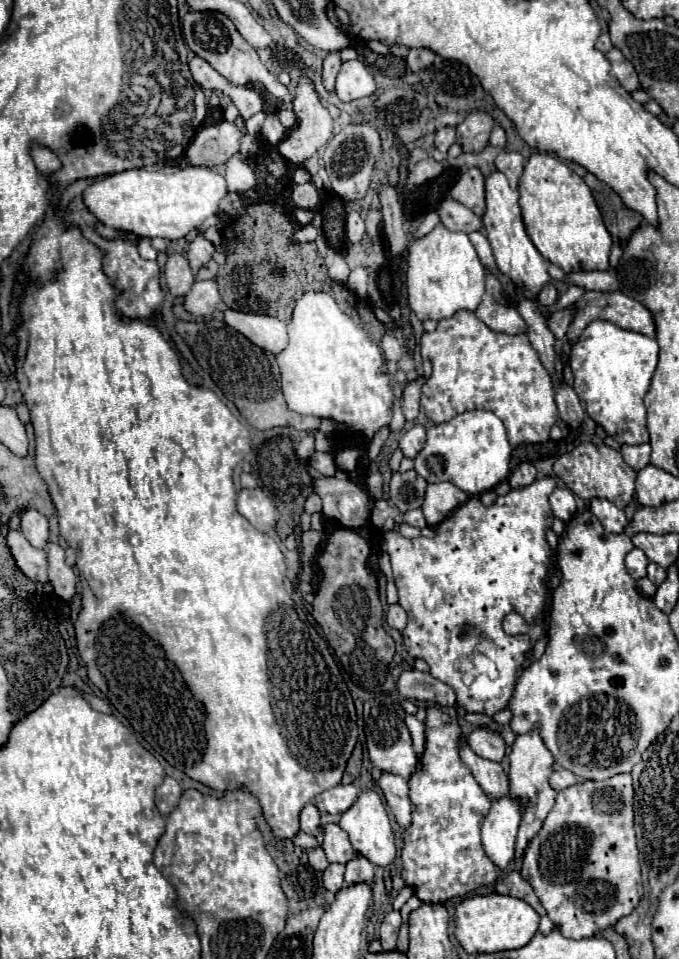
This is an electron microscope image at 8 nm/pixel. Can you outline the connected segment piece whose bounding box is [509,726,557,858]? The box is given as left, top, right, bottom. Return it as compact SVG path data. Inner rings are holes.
M535 726L531 732L527 734L517 734L515 736L515 742L511 746L511 754L509 754L509 760L511 760L511 770L509 770L509 788L511 788L511 796L523 796L523 798L529 798L529 806L525 810L525 816L523 816L523 822L521 822L521 828L519 828L519 836L517 836L517 846L515 846L515 856L519 858L525 850L525 846L529 844L529 840L539 832L545 816L549 814L549 810L553 808L555 804L555 796L557 792L549 786L549 776L553 772L553 764L555 764L555 758L553 754L547 750L547 746L543 744L541 736L539 736L539 728Z

